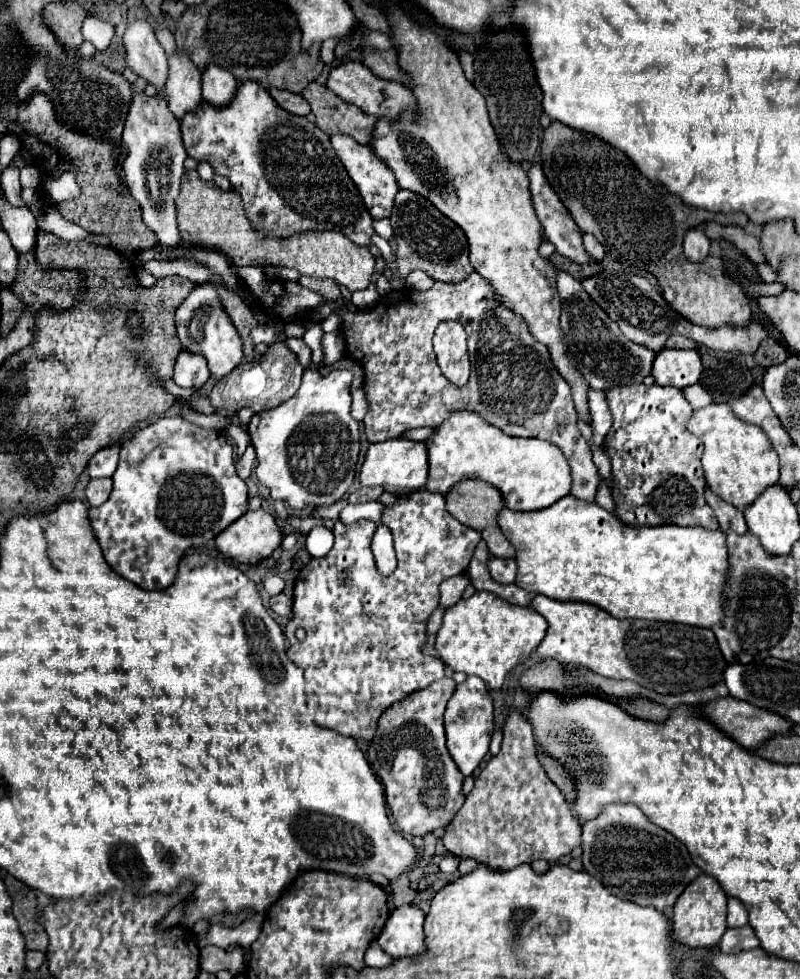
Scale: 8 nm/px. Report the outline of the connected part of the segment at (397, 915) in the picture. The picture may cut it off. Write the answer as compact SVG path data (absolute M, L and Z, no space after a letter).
M406 904L396 908L382 934L378 944L392 958L408 958L424 950L424 912L416 904Z

